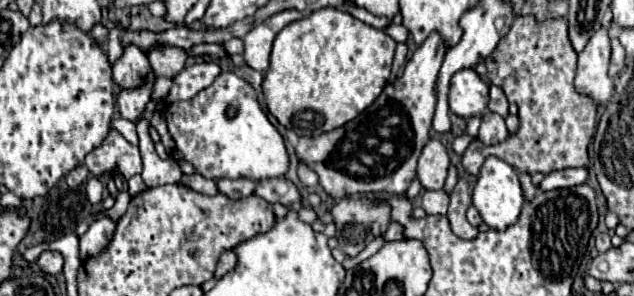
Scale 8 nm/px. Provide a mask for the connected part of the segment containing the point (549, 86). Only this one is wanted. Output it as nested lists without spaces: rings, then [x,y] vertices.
[[[516,17],[510,29],[510,37],[504,35],[498,43],[498,47],[492,51],[492,55],[486,59],[488,67],[488,79],[494,85],[500,85],[509,103],[518,105],[518,117],[520,127],[516,135],[508,137],[504,143],[498,143],[494,147],[482,145],[478,139],[474,139],[468,149],[462,155],[462,165],[466,173],[478,175],[484,159],[488,155],[496,155],[508,165],[516,167],[518,171],[536,173],[542,171],[544,175],[556,169],[566,167],[586,167],[588,165],[588,145],[596,131],[596,105],[592,99],[578,95],[574,91],[574,73],[576,73],[576,51],[570,45],[568,39],[568,25],[566,19],[548,19],[544,23],[536,23],[532,17]]]

